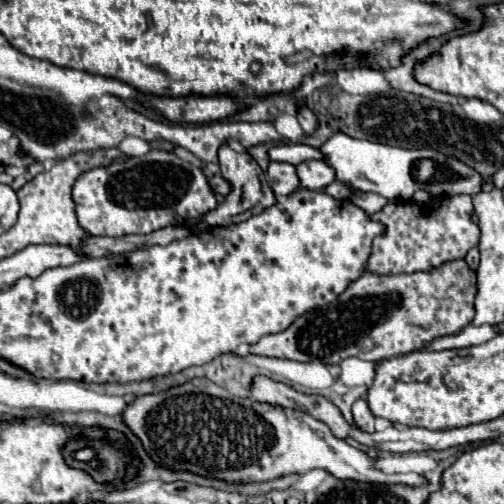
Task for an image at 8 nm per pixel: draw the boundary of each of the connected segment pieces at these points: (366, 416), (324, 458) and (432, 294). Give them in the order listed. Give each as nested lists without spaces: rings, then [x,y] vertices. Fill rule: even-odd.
[[[356,400],[352,406],[352,416],[354,416],[354,426],[364,430],[364,432],[374,432],[374,414],[370,412],[366,400]]]
[[[194,378],[182,386],[170,388],[160,394],[138,396],[128,404],[124,412],[124,422],[142,440],[144,450],[150,454],[154,462],[160,462],[174,470],[190,470],[194,474],[220,478],[228,482],[264,482],[284,474],[306,474],[314,468],[324,468],[340,480],[356,480],[366,484],[426,484],[426,478],[414,472],[386,474],[378,470],[376,458],[370,458],[366,452],[356,450],[344,440],[336,438],[326,424],[314,420],[310,414],[234,396],[226,388],[220,388],[206,378]]]
[[[450,260],[426,272],[398,274],[398,276],[378,276],[366,272],[356,282],[352,282],[350,288],[338,296],[338,300],[330,302],[326,308],[306,312],[284,332],[262,336],[258,344],[250,346],[250,352],[262,356],[274,356],[274,358],[288,358],[296,362],[340,364],[350,356],[362,356],[362,360],[380,362],[382,358],[394,358],[394,356],[422,350],[434,338],[458,334],[474,318],[476,292],[478,292],[476,270],[472,270],[466,264],[466,260]]]

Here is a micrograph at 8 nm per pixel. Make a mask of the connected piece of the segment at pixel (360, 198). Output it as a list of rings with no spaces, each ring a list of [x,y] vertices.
[[[356,192],[356,194],[350,196],[350,202],[354,202],[360,208],[364,208],[368,214],[380,212],[388,204],[386,198],[382,198],[378,194],[372,194],[372,192]]]

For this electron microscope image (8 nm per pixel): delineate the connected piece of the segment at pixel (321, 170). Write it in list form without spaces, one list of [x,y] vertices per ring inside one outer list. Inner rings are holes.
[[[308,160],[296,166],[298,178],[300,178],[300,186],[308,188],[308,190],[322,190],[326,188],[326,184],[334,182],[334,168],[330,168],[330,164],[326,162],[318,162],[318,160]]]

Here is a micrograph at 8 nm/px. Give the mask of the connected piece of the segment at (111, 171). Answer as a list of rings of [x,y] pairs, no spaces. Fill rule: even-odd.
[[[150,150],[146,156],[140,158],[128,158],[122,162],[112,162],[106,168],[88,170],[78,178],[72,194],[74,194],[80,226],[88,230],[92,236],[150,234],[170,224],[186,224],[186,220],[196,220],[204,212],[216,208],[214,192],[210,190],[202,170],[186,160],[180,160],[174,152],[166,152],[166,150]]]

